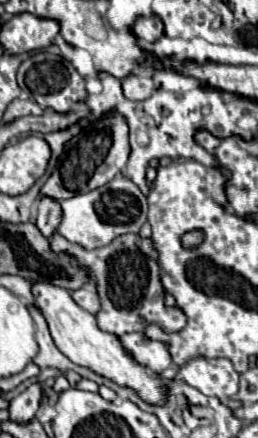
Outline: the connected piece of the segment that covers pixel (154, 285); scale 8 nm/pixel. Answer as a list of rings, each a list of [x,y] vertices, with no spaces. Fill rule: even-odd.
[[[54,232],[50,243],[54,251],[66,251],[74,255],[90,271],[90,275],[94,275],[94,283],[102,299],[102,309],[96,315],[98,327],[102,331],[120,337],[124,333],[144,331],[150,323],[158,323],[164,331],[180,331],[186,325],[186,315],[178,307],[164,305],[158,253],[154,251],[150,239],[142,239],[138,235],[120,235],[114,239],[114,243],[110,243],[110,247],[102,247],[98,251],[82,251],[82,247],[66,243],[66,239]]]

